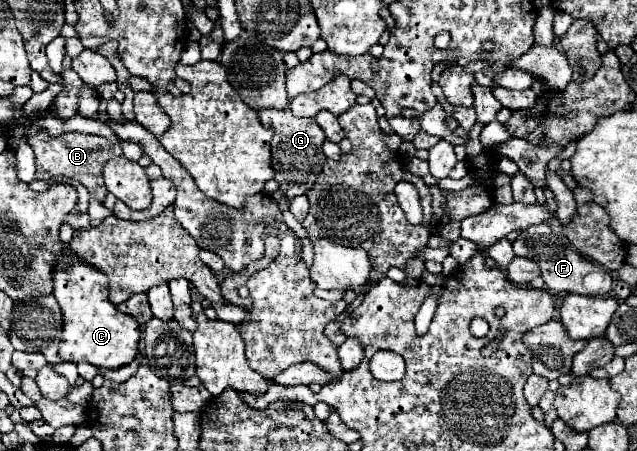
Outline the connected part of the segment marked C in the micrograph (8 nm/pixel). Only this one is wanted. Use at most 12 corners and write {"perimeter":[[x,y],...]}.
{"perimeter":[[72,251],[54,263],[58,355],[104,369],[138,355],[140,325],[108,275]]}

